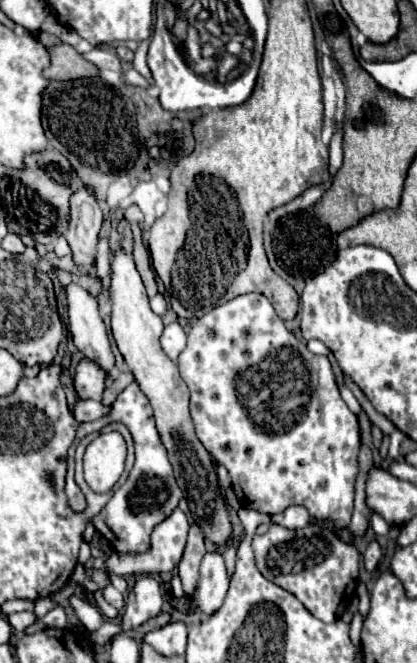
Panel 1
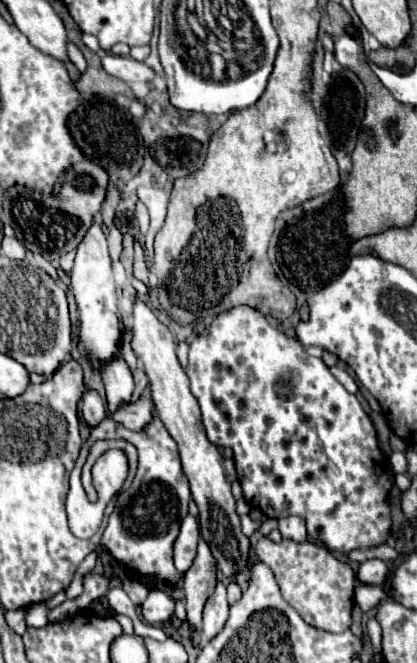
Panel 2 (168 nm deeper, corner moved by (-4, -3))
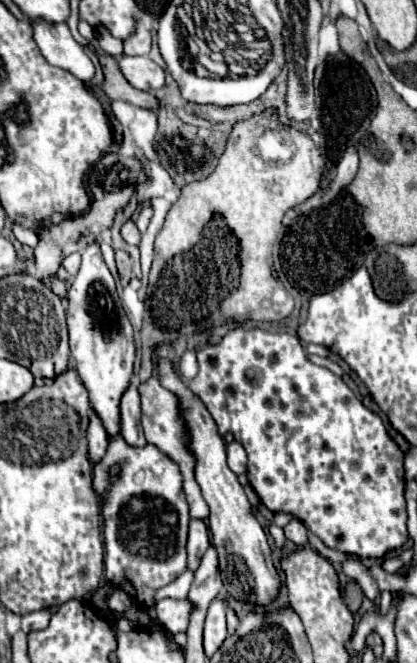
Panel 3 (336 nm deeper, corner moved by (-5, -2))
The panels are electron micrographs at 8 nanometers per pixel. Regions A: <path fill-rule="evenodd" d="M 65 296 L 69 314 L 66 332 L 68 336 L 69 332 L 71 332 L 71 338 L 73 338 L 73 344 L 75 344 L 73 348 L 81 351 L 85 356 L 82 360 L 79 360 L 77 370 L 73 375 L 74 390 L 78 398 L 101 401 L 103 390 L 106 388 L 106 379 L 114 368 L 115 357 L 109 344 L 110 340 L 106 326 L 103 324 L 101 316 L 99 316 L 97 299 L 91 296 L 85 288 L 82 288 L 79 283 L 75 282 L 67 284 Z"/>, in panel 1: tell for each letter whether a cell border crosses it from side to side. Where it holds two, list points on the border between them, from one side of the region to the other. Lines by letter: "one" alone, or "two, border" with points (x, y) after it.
A: two, border (84, 358), (94, 359), (109, 373)

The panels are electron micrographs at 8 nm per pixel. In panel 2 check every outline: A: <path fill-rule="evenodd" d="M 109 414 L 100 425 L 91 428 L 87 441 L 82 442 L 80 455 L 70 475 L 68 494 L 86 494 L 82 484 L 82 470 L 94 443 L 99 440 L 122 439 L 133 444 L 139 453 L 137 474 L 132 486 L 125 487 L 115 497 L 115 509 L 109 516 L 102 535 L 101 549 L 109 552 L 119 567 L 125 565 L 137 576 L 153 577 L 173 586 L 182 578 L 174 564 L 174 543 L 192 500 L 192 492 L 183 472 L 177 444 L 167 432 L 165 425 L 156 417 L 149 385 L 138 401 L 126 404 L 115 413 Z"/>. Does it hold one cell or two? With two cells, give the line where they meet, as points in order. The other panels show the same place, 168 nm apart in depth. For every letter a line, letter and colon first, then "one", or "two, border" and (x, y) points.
A: two, border (109, 416), (131, 430), (142, 429), (155, 416)

